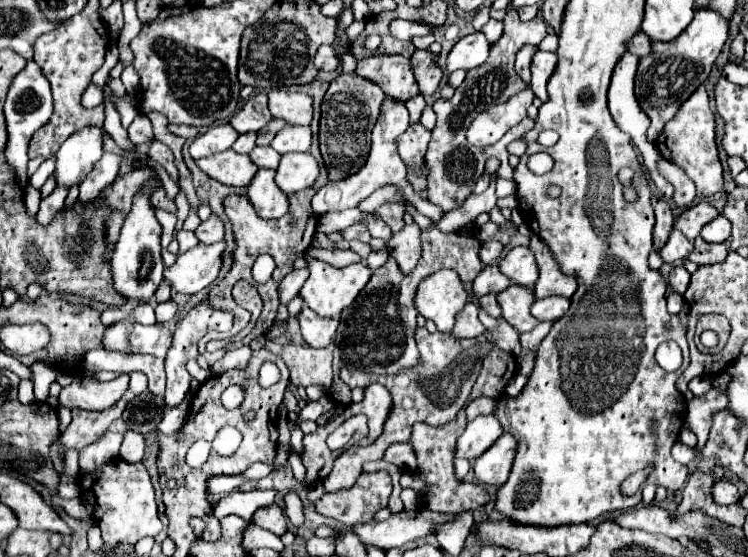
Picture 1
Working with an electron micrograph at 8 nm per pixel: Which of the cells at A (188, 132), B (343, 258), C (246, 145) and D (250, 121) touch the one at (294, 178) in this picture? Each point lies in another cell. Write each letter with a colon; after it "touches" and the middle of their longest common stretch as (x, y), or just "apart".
A: apart
B: apart
C: apart
D: apart

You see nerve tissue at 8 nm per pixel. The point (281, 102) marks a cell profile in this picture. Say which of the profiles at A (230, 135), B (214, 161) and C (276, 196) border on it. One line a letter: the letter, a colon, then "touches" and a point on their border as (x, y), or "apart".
A: apart
B: apart
C: apart

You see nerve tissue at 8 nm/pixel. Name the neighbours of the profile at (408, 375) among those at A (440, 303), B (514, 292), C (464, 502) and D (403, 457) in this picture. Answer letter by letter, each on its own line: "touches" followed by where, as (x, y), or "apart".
A: touches (443, 332)
B: touches (510, 324)
C: touches (434, 427)
D: touches (392, 444)

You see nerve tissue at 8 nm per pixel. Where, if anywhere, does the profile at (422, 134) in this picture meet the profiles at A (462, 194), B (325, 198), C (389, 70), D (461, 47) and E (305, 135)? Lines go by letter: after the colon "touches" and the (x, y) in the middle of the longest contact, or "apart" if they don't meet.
A: touches (426, 150)
B: touches (404, 162)
C: apart
D: apart
E: apart

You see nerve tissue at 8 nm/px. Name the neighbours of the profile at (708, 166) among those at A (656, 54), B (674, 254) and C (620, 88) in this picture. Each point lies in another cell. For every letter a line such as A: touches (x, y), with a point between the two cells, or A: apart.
A: touches (677, 111)
B: apart
C: touches (656, 149)

